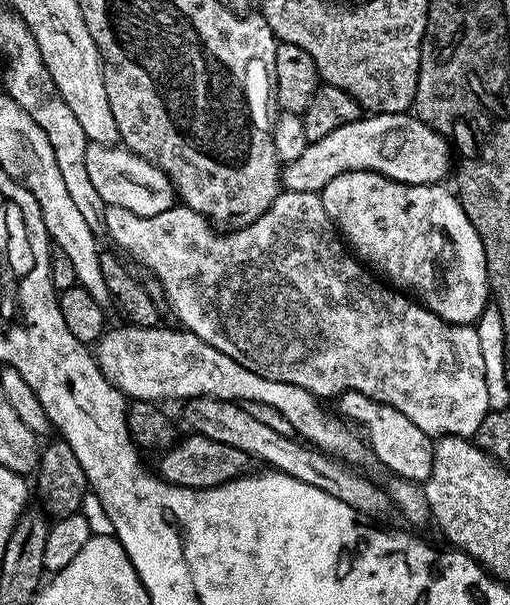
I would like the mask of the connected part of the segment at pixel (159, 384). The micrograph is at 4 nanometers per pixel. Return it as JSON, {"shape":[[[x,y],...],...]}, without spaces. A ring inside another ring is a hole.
{"shape":[[[121,324],[118,330],[106,329],[95,346],[97,366],[105,379],[129,400],[160,403],[161,398],[188,400],[206,396],[254,407],[266,406],[289,421],[288,429],[298,439],[330,456],[353,463],[367,454],[366,443],[357,442],[353,435],[354,427],[344,417],[328,414],[316,394],[283,380],[259,376],[251,372],[251,368],[243,368],[243,364],[231,360],[231,356],[219,352],[219,348],[211,348],[207,340],[199,340],[199,336],[187,329],[176,329],[168,330],[164,324]]]}

